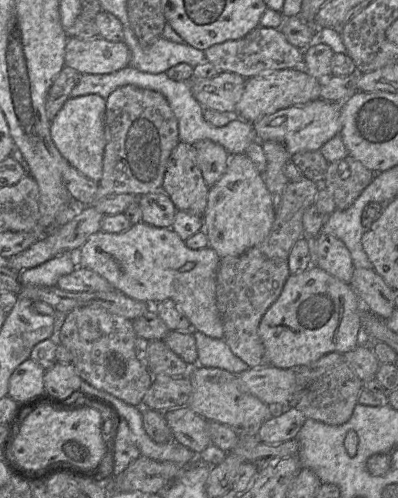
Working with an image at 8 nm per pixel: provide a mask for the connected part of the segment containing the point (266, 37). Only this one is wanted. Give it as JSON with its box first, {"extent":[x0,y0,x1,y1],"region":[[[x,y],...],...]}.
{"extent":[204,26,304,78],"region":[[[258,26],[238,40],[227,40],[204,50],[206,60],[220,72],[237,73],[244,78],[258,76],[274,70],[303,67],[304,50],[290,44],[279,28]]]}

